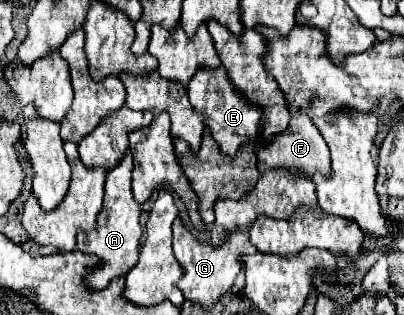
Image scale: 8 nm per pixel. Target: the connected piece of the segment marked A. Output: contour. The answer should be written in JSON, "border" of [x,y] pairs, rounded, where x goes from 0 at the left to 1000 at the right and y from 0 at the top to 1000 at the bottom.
{"border":[[[312,479],[312,492],[292,511],[292,524],[262,549],[257,651],[252,651],[252,670],[243,676],[238,727],[193,733],[193,746],[188,746],[193,797],[243,810],[257,829],[252,848],[218,867],[208,898],[223,917],[257,917],[257,905],[267,905],[267,892],[277,892],[282,879],[307,873],[337,835],[351,727],[347,727],[347,708],[342,708],[347,651],[332,638],[322,581],[327,581],[327,492],[322,492],[322,479]]]}

